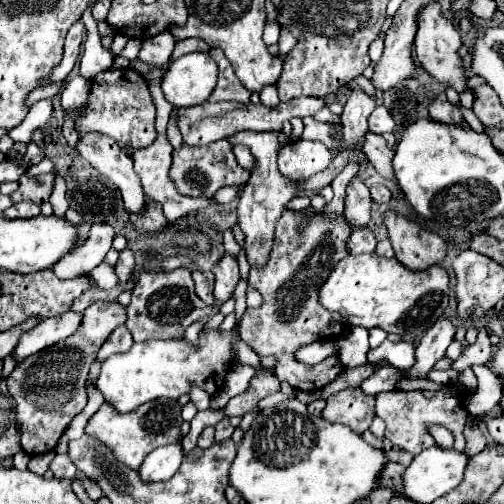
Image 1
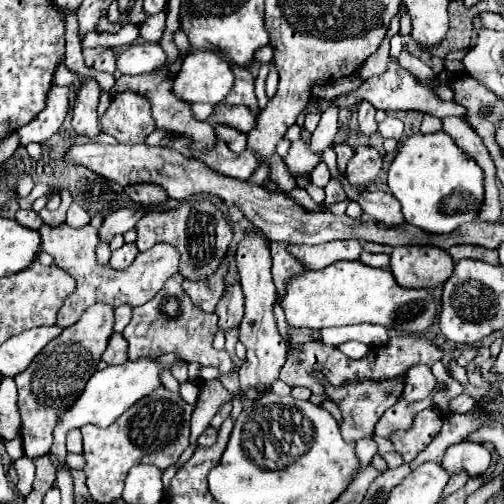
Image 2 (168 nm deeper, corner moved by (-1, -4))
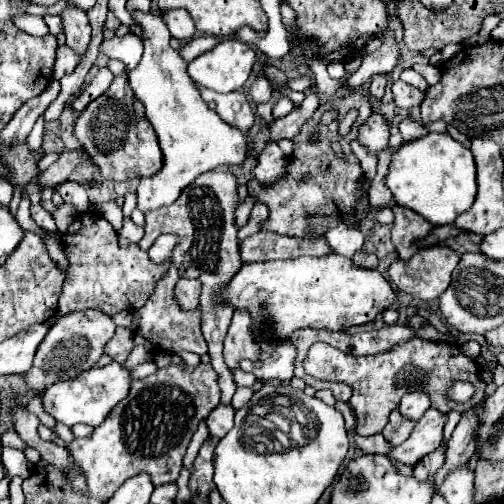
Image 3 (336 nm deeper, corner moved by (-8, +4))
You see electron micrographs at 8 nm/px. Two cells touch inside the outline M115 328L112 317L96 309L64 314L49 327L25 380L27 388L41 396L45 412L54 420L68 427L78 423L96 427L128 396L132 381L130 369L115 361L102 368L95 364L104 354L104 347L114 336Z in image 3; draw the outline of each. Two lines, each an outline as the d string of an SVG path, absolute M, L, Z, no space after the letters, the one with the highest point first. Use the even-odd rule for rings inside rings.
M101 310L72 311L60 316L38 345L32 367L25 375L27 388L41 396L54 382L67 380L67 377L77 376L79 372L95 367L98 358L104 354L107 342L114 336L115 328L112 317Z
M110 362L105 366L92 367L88 371L79 372L79 375L67 377L67 380L58 380L41 395L42 404L46 413L54 420L66 424L68 427L82 423L96 427L104 423L112 408L128 396L131 388L131 370L124 368L118 362Z

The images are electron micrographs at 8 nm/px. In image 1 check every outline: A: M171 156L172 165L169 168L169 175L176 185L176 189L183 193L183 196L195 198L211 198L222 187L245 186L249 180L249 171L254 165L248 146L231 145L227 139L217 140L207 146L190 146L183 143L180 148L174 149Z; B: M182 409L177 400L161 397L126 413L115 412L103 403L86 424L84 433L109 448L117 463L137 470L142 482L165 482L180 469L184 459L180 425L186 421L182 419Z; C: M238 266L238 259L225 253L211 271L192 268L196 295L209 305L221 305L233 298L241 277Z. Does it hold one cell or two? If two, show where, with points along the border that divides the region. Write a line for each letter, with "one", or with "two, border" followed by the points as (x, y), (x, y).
A: two, border (232, 145), (232, 155), (248, 171)
B: two, border (180, 443), (169, 443), (155, 447), (143, 458), (138, 470)
C: two, border (210, 271), (214, 276), (212, 292), (217, 302)

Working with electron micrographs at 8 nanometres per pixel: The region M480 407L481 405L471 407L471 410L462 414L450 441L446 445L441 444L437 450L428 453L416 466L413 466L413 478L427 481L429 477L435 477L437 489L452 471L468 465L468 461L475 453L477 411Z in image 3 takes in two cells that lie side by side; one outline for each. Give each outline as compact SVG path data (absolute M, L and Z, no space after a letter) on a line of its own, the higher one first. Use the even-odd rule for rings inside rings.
M481 405L471 407L462 414L460 422L452 434L452 438L446 444L446 453L444 465L440 468L435 477L435 488L440 487L444 480L452 471L461 466L468 465L468 461L475 453L475 437L478 430L477 411Z
M441 444L437 450L428 453L425 458L419 460L416 466L413 466L413 478L418 481L427 481L433 474L437 474L440 468L444 465L446 453L446 445Z

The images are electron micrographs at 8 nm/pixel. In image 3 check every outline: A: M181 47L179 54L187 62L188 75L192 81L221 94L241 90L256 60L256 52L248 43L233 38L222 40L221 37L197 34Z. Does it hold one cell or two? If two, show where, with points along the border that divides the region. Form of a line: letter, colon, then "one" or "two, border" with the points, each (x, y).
A: two, border (221, 40), (204, 51), (187, 63)

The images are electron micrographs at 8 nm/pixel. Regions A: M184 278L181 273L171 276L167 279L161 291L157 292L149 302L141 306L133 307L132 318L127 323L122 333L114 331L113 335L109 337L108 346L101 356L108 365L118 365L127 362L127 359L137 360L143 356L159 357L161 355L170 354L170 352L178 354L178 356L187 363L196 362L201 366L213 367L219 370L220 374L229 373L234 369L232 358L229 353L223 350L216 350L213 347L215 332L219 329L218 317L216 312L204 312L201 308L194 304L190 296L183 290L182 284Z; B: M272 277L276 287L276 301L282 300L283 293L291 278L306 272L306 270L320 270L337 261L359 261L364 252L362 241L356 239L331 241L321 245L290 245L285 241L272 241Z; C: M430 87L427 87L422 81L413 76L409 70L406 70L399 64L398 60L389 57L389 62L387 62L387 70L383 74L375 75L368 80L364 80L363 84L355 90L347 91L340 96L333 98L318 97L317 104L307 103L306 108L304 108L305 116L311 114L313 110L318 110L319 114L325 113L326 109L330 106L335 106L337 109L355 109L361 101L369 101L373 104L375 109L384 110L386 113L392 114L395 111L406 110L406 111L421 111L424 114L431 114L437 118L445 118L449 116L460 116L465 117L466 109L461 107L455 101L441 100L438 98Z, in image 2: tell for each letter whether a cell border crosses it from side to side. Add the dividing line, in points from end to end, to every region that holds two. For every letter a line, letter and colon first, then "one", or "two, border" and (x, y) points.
A: two, border (122, 332), (127, 344), (128, 358)
B: two, border (290, 245), (290, 252), (306, 269)
C: one

